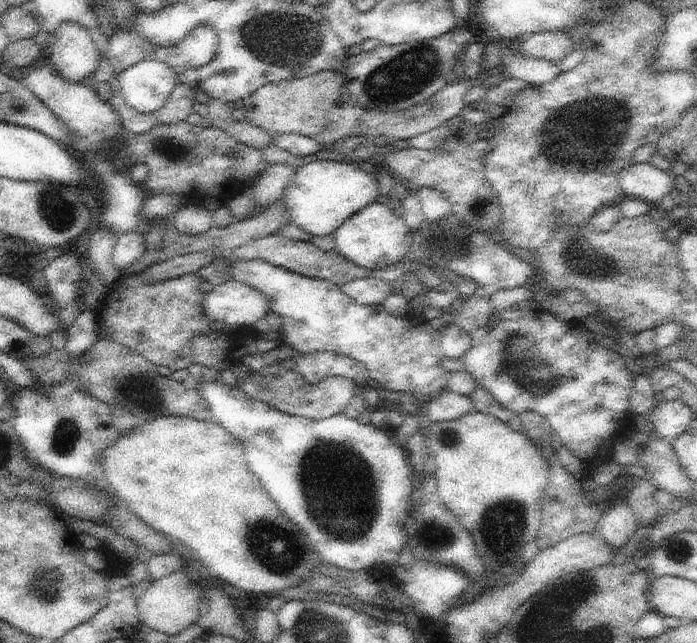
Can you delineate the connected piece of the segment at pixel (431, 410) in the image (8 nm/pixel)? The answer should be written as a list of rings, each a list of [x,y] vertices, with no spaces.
[[[445,390],[431,402],[425,402],[423,412],[429,418],[429,422],[451,422],[465,414],[473,414],[475,408],[473,408],[471,398]]]

